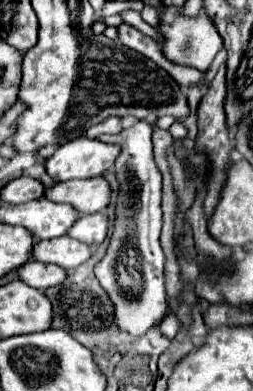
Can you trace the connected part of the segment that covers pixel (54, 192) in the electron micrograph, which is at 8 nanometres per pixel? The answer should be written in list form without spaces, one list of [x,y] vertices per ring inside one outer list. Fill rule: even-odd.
[[[103,178],[59,182],[45,190],[47,200],[71,204],[79,214],[101,212],[109,204],[109,196],[111,188]]]

